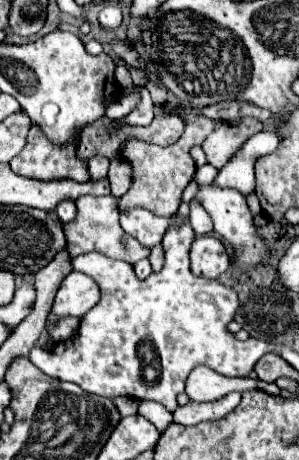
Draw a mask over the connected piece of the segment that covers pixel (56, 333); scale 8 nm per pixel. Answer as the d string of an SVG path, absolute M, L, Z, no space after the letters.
M70 316L70 318L64 318L60 320L60 324L56 324L56 328L50 330L50 336L56 340L56 342L62 342L62 340L68 340L71 336L74 336L78 330L80 319Z

